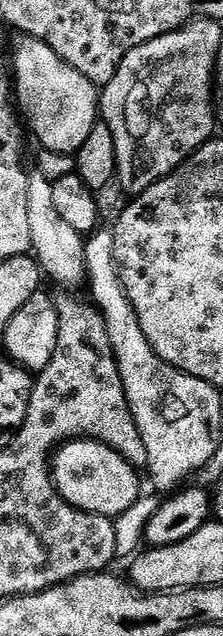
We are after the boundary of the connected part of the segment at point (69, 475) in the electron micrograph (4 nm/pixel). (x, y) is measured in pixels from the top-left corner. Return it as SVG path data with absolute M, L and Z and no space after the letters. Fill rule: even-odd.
M74 439L64 442L51 457L51 472L53 484L57 487L57 494L68 505L82 509L84 513L94 513L110 519L116 519L123 511L130 509L137 502L137 498L142 496L141 481L133 469L136 468L130 462L124 461L111 447L107 447L101 441L88 439Z

